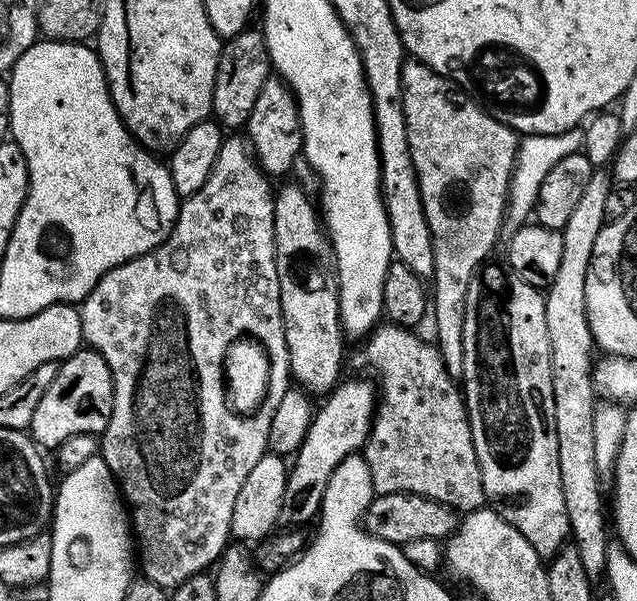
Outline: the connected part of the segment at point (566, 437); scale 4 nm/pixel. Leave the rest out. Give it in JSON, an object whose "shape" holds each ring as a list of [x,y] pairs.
{"shape":[[[596,171],[592,175],[592,179],[588,179],[588,187],[584,187],[584,195],[576,203],[576,208],[572,210],[572,215],[568,219],[566,226],[560,230],[562,234],[562,242],[564,243],[564,252],[560,259],[560,267],[556,271],[556,279],[552,279],[550,288],[545,290],[546,299],[546,318],[548,319],[548,339],[550,340],[550,350],[552,351],[552,387],[554,388],[554,402],[556,403],[556,439],[560,447],[560,487],[564,487],[564,508],[568,511],[568,523],[570,524],[570,536],[574,550],[580,555],[580,563],[584,563],[584,571],[588,571],[591,579],[598,579],[606,572],[606,560],[608,559],[608,547],[612,542],[612,533],[608,528],[608,505],[602,502],[602,489],[600,486],[600,478],[596,469],[595,440],[593,438],[593,415],[596,408],[596,390],[593,382],[592,364],[596,357],[592,353],[596,351],[594,337],[590,333],[588,327],[588,319],[586,318],[586,272],[590,266],[592,259],[592,247],[596,247],[596,235],[600,235],[602,226],[606,224],[606,216],[604,215],[604,202],[608,200],[608,191],[612,187],[612,177],[609,172]]]}

